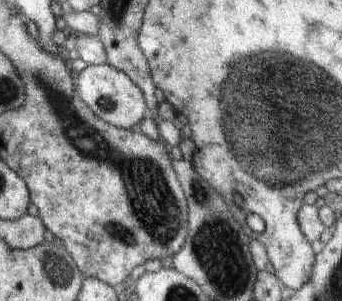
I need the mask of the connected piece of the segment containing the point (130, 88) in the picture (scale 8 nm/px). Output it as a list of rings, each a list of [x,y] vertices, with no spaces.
[[[104,64],[86,67],[78,74],[78,93],[89,109],[110,125],[132,130],[144,120],[146,103],[143,91],[127,74],[114,66]]]

